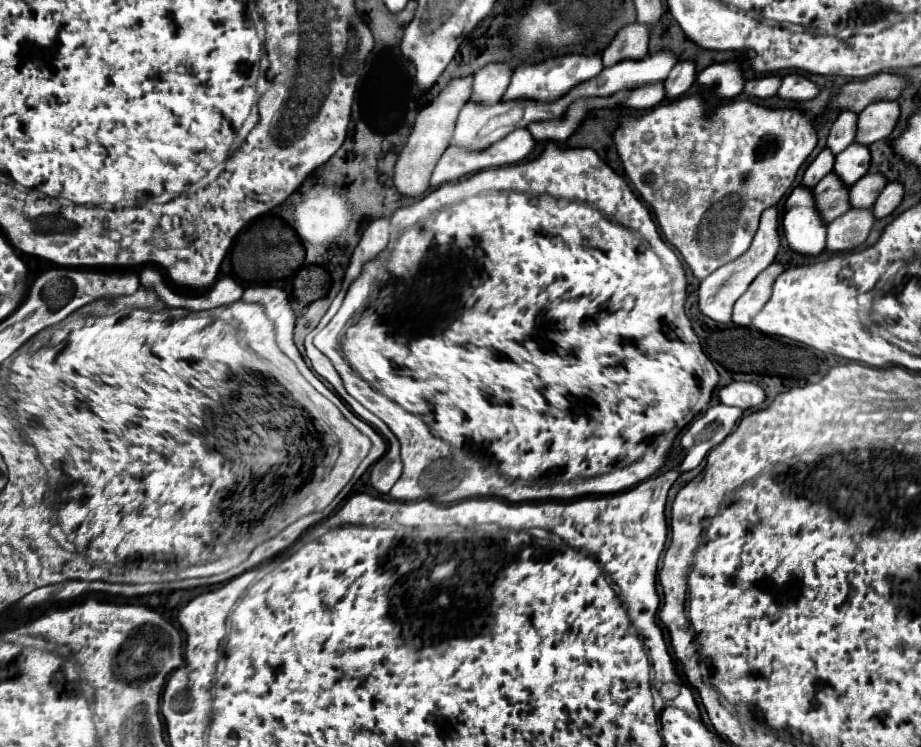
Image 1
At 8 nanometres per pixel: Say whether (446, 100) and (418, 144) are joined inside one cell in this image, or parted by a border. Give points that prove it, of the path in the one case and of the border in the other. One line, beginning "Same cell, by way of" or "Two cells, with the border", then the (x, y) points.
Same cell, by way of (436, 122)

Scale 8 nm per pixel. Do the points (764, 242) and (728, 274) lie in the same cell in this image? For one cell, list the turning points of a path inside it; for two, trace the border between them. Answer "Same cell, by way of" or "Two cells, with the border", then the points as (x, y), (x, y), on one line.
Same cell, by way of (745, 257)

